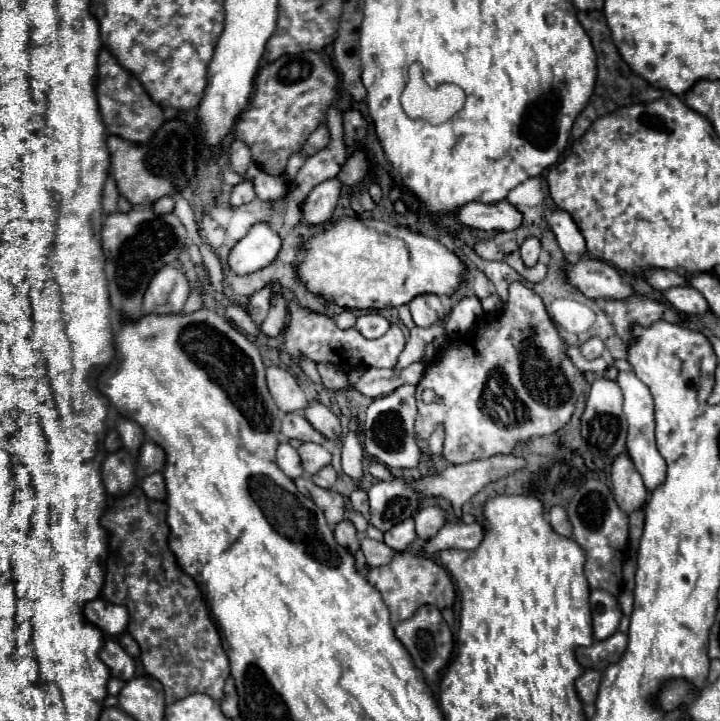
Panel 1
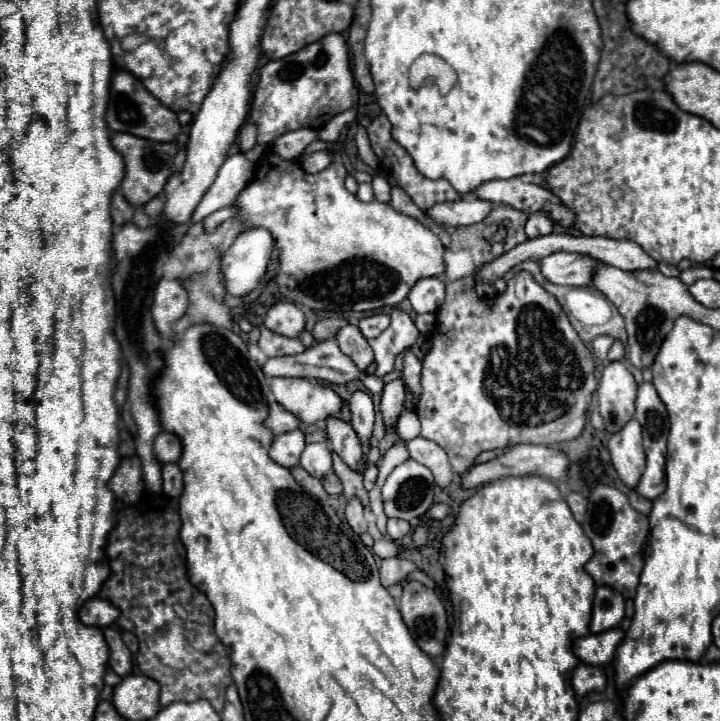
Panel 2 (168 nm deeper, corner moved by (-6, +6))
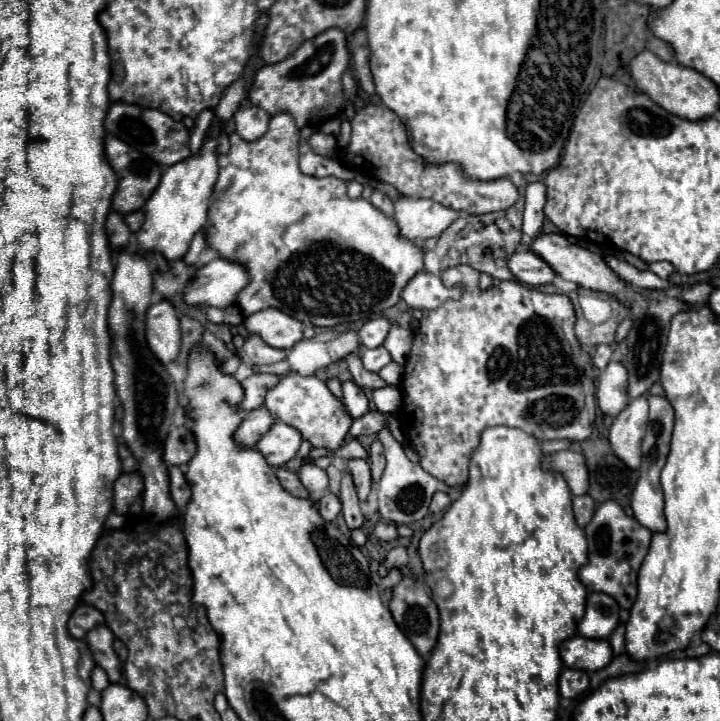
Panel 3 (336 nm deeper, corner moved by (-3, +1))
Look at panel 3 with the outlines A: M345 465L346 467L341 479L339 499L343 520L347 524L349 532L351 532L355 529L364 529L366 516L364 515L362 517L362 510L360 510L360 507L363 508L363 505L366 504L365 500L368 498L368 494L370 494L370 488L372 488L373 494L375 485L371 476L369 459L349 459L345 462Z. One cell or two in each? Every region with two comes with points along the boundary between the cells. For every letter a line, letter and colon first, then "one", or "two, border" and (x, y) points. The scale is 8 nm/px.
A: two, border (345, 470), (351, 476), (357, 498), (362, 505)

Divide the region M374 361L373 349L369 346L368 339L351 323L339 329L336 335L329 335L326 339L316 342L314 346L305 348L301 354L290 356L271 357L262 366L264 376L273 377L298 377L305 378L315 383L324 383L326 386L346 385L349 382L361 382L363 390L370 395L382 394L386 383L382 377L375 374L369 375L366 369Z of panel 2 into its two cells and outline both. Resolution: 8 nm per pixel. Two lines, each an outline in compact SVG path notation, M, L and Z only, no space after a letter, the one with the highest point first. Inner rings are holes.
M351 323L344 325L336 334L335 340L344 355L354 361L360 371L366 371L374 361L373 349L369 346L368 339Z
M329 335L326 339L316 342L314 346L305 348L301 354L290 356L271 357L262 366L264 376L268 379L273 377L298 377L305 378L315 383L324 383L326 386L346 385L349 382L361 382L363 390L370 395L382 394L386 383L382 377L375 374L369 375L364 371L360 371L351 358L344 355L335 340L336 335Z

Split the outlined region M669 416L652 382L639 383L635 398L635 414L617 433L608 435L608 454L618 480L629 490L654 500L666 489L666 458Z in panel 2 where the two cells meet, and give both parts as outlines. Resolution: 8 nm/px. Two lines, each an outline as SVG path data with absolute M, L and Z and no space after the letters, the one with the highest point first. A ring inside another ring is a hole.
M643 381L639 383L635 398L634 419L642 427L642 444L646 455L646 466L638 485L634 488L639 495L654 500L659 497L666 489L666 458L667 458L667 440L669 433L669 416L666 408L661 401L657 390L652 382Z
M631 419L623 429L608 435L608 454L618 480L629 490L634 490L646 466L642 427L637 420Z

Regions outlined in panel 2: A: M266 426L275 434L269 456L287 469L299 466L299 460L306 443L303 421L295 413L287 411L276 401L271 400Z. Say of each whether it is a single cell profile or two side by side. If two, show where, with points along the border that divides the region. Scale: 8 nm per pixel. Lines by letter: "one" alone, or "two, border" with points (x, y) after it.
A: two, border (303, 429), (301, 427), (295, 428), (276, 436)

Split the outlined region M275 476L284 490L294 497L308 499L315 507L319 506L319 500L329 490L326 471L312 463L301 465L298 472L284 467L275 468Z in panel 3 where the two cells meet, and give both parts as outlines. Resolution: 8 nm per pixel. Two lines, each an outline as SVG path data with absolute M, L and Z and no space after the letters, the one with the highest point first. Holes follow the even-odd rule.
M305 463L301 465L297 475L308 491L308 501L312 502L315 507L319 506L319 500L329 490L329 478L326 471L312 463Z
M284 467L275 468L275 476L280 481L280 485L292 496L308 499L308 491L304 488L297 472L287 470Z

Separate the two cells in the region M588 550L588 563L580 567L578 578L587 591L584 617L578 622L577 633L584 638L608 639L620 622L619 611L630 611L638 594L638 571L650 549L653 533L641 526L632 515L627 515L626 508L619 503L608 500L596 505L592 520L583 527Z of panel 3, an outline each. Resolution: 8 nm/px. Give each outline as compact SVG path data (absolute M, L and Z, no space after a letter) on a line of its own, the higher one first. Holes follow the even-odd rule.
M608 500L596 505L592 520L583 527L588 550L588 563L580 567L578 578L584 583L587 593L604 593L616 599L619 608L630 611L638 594L638 571L650 549L653 533L641 526L632 515L627 515L626 508L620 507L619 503Z
M587 593L584 617L577 626L578 635L591 639L608 639L620 622L620 610L612 596Z

